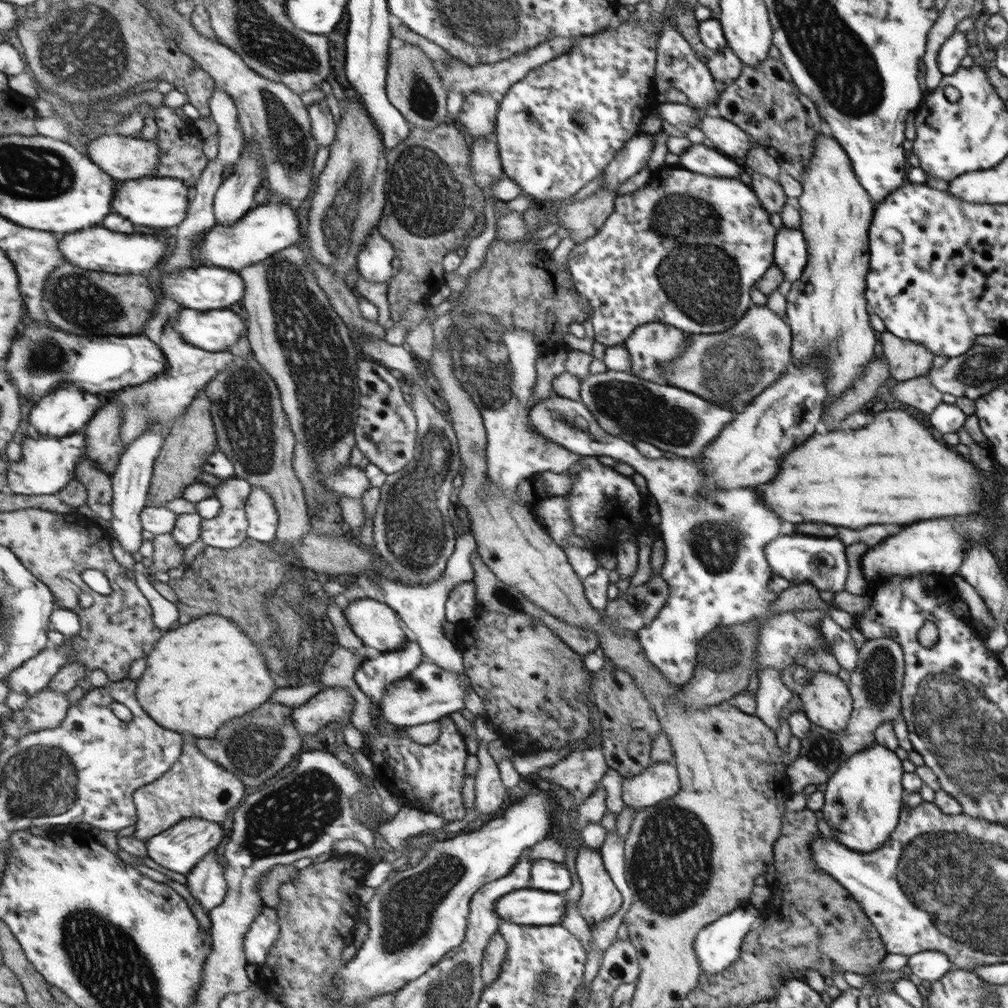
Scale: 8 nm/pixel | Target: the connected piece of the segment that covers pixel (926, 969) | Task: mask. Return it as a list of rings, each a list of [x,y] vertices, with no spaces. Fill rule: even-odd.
[[[922,951],[909,957],[907,968],[908,973],[916,974],[918,978],[933,983],[944,978],[954,966],[953,961],[944,952]]]

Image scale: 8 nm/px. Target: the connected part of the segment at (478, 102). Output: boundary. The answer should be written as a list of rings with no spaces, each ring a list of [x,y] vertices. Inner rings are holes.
[[[478,91],[464,97],[461,110],[454,121],[462,124],[473,138],[491,136],[496,132],[497,112],[500,104],[490,93]]]

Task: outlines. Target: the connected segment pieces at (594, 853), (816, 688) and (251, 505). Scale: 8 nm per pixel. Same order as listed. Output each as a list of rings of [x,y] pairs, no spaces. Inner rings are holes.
[[[579,845],[576,856],[576,874],[581,882],[581,898],[577,906],[588,926],[598,925],[620,911],[620,889],[612,884],[600,848]]]
[[[813,671],[810,680],[804,686],[797,686],[796,690],[810,722],[832,732],[844,731],[848,727],[853,697],[848,684],[838,675]]]
[[[263,486],[253,487],[247,502],[250,521],[249,535],[265,543],[278,541],[281,516],[274,495]]]

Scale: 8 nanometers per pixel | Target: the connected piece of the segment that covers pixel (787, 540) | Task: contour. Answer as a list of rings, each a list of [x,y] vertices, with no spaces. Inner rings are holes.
[[[800,533],[780,535],[766,546],[766,556],[770,568],[776,575],[783,576],[792,584],[810,583],[819,591],[840,592],[846,584],[850,564],[846,559],[846,547],[836,537],[813,537]]]

